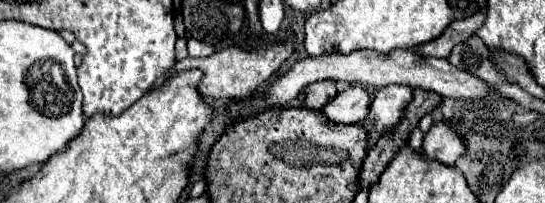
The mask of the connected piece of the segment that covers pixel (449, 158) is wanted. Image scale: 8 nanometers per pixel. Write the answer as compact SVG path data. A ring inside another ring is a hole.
M438 121L424 135L422 151L428 159L436 159L444 165L454 165L458 157L466 153L464 137L460 137L446 121Z

